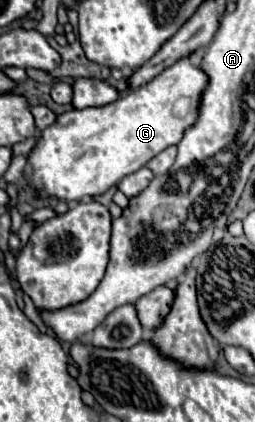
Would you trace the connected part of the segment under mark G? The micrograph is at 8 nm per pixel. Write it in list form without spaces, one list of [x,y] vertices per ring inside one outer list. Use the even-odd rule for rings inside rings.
[[[183,57],[149,83],[137,87],[137,91],[121,95],[113,103],[57,115],[55,123],[39,133],[35,147],[27,155],[29,173],[23,173],[25,181],[39,197],[57,197],[67,203],[103,195],[125,175],[147,165],[165,147],[181,141],[185,129],[197,121],[205,83],[207,75]]]

